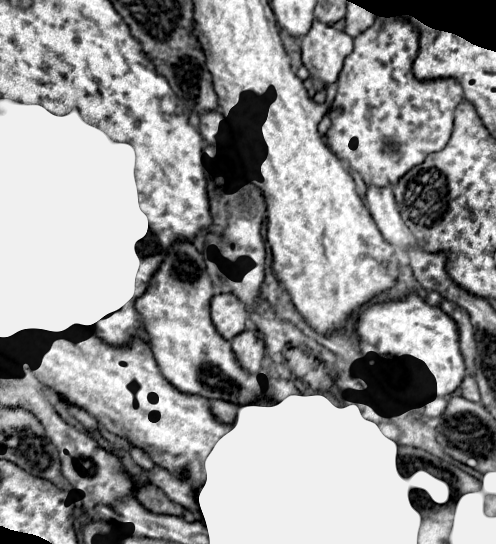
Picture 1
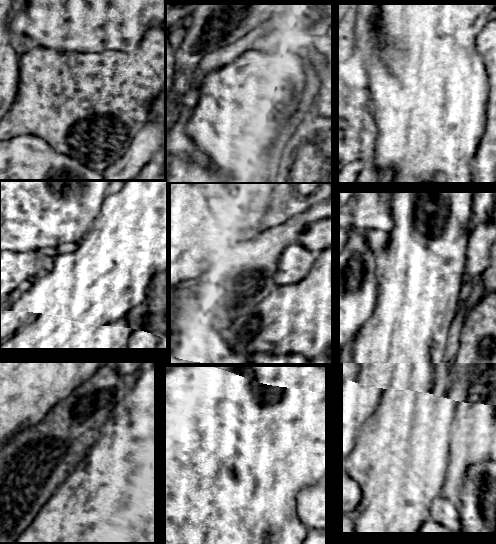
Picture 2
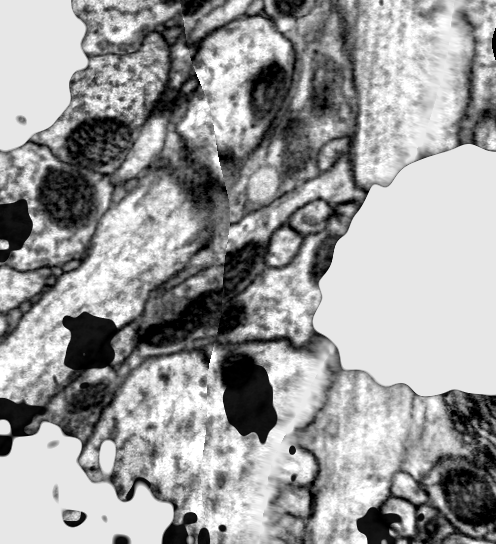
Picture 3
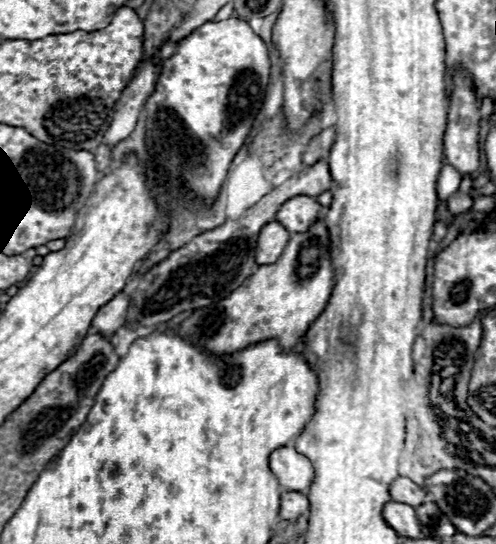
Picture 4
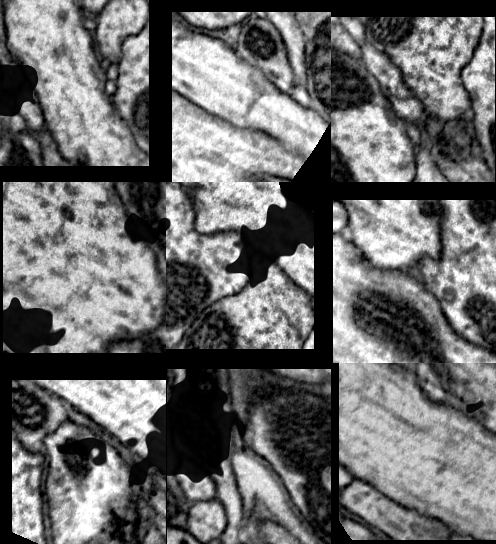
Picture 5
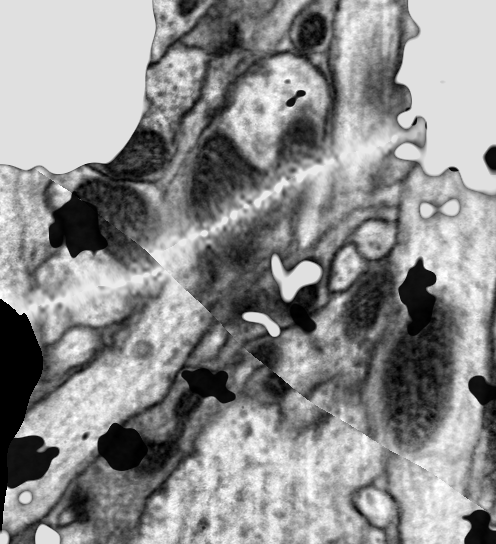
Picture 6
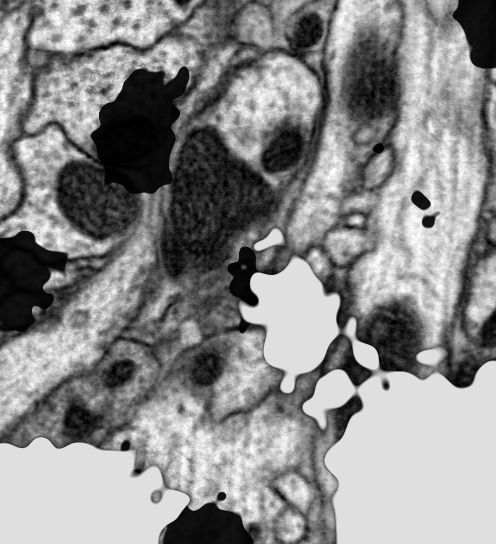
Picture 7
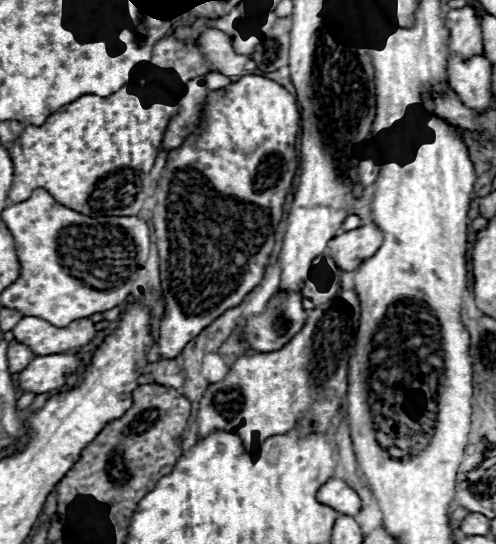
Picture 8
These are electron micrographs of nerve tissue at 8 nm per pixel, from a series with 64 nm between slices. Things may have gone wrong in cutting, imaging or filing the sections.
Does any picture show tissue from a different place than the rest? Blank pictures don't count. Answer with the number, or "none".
none

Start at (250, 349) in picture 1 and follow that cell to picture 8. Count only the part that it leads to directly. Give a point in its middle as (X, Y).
(349, 251)

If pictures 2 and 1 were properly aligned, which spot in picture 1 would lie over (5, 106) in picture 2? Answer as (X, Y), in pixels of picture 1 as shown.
(486, 123)

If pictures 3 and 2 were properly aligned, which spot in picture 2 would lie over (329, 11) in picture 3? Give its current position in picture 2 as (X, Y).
(352, 32)

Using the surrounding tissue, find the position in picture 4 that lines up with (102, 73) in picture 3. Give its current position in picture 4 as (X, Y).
(73, 51)

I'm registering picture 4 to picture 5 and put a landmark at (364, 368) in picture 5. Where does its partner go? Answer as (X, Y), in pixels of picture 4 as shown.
(344, 207)

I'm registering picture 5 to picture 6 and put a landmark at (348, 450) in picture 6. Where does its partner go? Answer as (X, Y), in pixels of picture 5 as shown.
(390, 219)

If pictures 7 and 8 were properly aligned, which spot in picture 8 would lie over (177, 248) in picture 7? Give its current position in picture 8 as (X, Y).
(183, 285)

